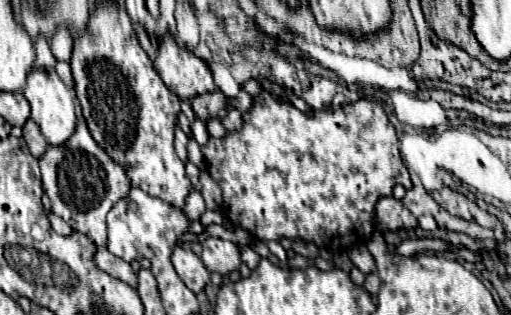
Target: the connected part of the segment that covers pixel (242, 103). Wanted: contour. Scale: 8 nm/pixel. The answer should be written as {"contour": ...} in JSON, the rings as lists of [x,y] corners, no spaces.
{"contour":[[[242,91],[236,99],[228,99],[228,103],[230,103],[230,109],[236,107],[236,109],[240,109],[242,113],[246,113],[246,111],[252,107],[254,99],[252,99],[252,95],[248,95],[246,91]]]}

